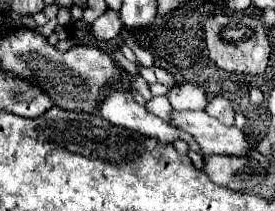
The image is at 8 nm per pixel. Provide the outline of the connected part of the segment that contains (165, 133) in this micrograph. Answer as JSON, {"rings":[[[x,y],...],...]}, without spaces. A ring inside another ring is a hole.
{"rings":[[[109,91],[105,101],[101,103],[101,115],[117,127],[141,133],[149,139],[159,139],[165,145],[171,145],[177,139],[183,139],[190,149],[203,155],[190,134],[173,129],[163,119],[149,113],[143,105],[139,105],[133,99],[133,95],[129,91]]]}

